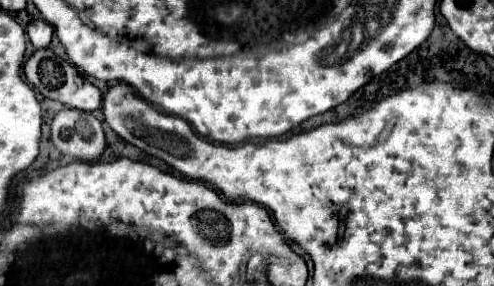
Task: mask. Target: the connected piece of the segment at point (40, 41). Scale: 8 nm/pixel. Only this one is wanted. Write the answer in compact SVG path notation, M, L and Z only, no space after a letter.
M42 19L30 21L30 25L26 27L26 33L28 33L28 37L30 37L30 41L36 49L44 49L44 47L50 45L52 27L46 21L42 21Z

